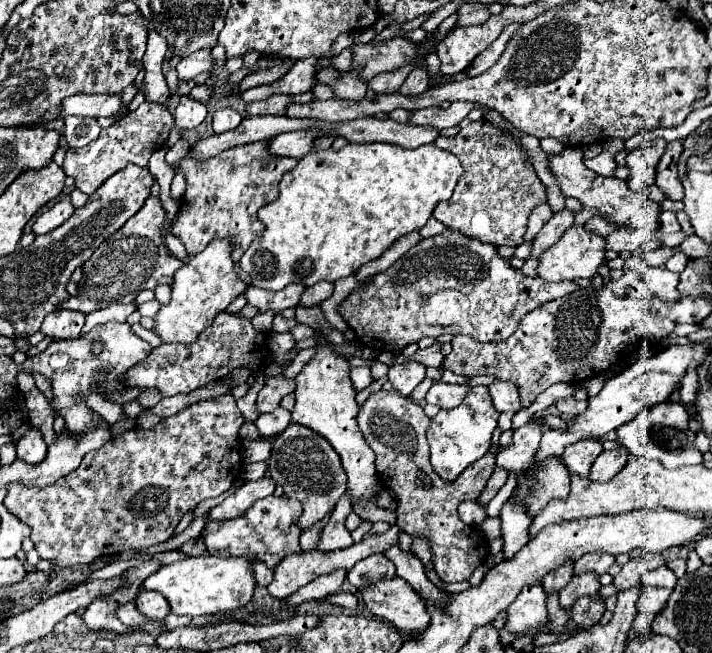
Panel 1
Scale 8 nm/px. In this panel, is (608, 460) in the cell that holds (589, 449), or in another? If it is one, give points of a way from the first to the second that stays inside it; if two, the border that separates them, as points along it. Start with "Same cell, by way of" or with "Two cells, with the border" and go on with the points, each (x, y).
Two cells, with the border (588, 478), (588, 476), (590, 475), (591, 467), (595, 462), (595, 459), (597, 459), (597, 457), (604, 450)

